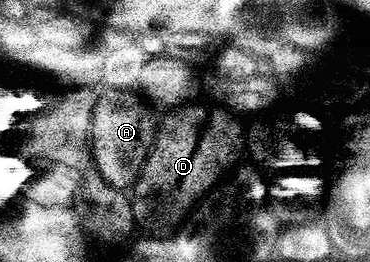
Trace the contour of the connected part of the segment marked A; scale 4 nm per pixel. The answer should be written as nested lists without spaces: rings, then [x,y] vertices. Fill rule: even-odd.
[[[104,90],[100,94],[93,109],[93,117],[89,124],[89,154],[95,160],[95,168],[99,175],[111,187],[127,189],[139,177],[151,145],[157,134],[156,120],[151,120],[148,104],[134,90]],[[136,95],[136,96],[135,96]]]

